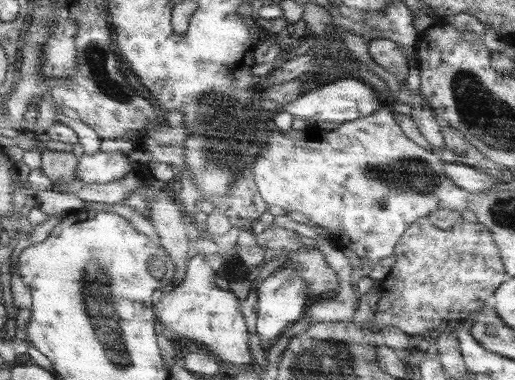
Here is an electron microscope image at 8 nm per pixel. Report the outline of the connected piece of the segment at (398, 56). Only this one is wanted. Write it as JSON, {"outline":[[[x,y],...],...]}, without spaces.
{"outline":[[[368,39],[367,52],[380,68],[390,72],[396,79],[405,80],[409,69],[407,58],[395,42],[386,39]]]}

